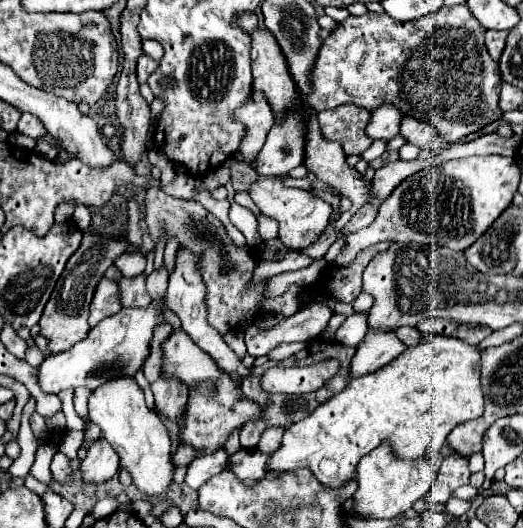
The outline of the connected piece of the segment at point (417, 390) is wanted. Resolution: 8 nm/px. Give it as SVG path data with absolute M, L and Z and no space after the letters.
M424 335L416 347L408 347L406 353L384 365L374 373L366 373L348 383L348 387L334 395L330 401L322 403L310 417L290 425L284 431L280 449L276 449L266 463L266 471L282 473L292 469L308 467L318 483L326 489L338 489L346 485L356 471L358 461L382 443L392 447L392 453L404 461L416 461L426 455L438 453L448 437L448 433L464 421L478 419L484 409L482 387L478 381L480 351L478 347L456 341L454 337Z

